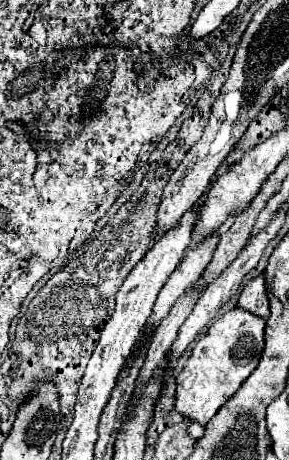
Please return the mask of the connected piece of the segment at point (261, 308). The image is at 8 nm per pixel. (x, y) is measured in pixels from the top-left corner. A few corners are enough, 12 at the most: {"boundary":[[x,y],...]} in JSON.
{"boundary":[[263,275],[249,281],[237,307],[267,319],[269,299]]}

